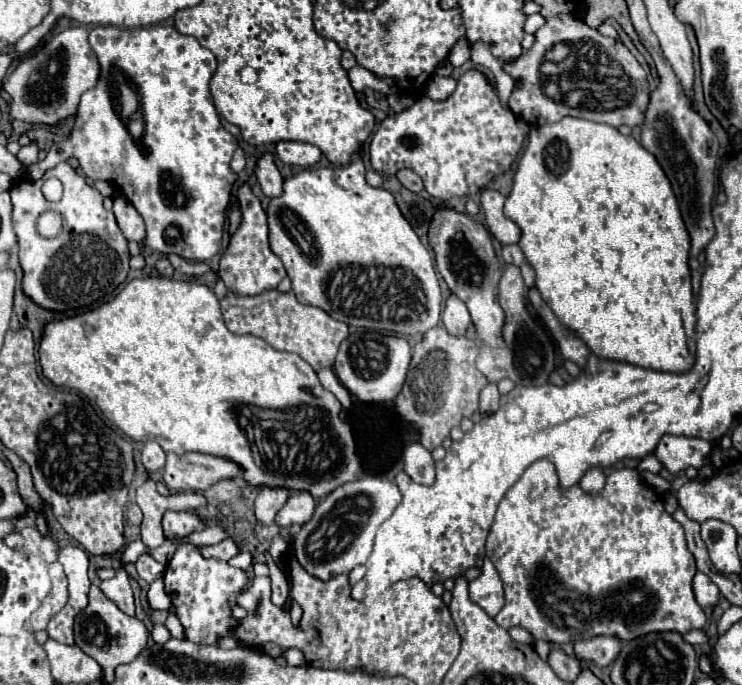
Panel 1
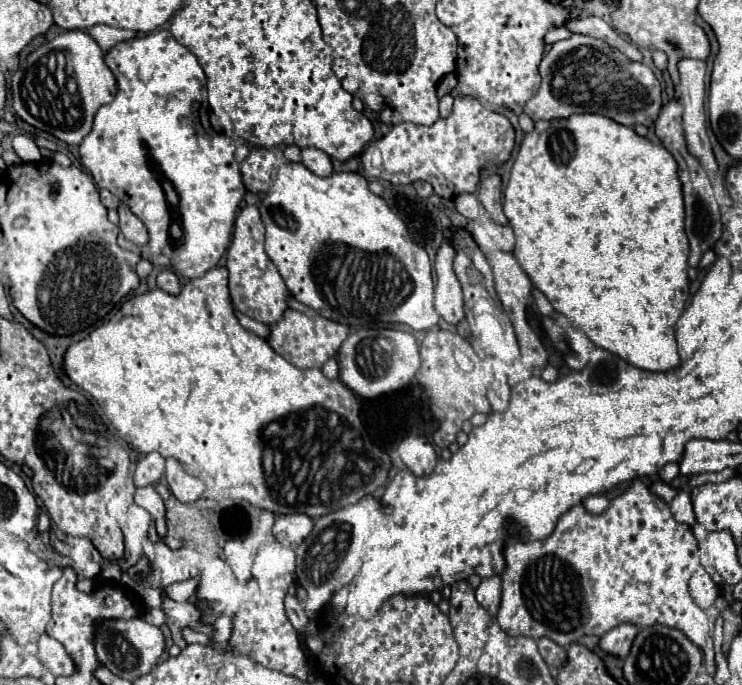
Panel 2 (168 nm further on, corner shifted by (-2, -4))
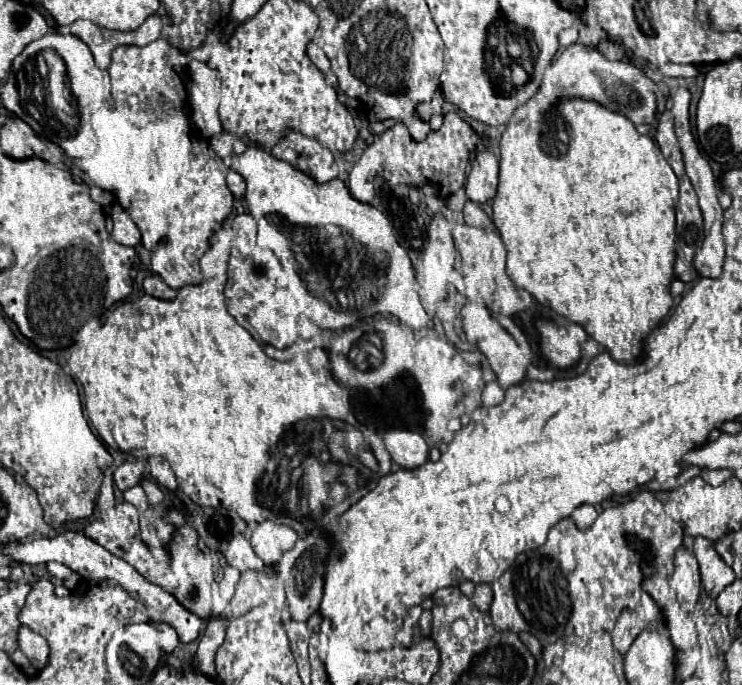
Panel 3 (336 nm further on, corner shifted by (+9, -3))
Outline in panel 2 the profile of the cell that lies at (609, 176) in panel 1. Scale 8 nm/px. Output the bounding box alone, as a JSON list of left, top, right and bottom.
[504,113,690,371]

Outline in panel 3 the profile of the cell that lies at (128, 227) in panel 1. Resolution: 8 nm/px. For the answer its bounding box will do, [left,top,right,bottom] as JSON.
[111,204,141,246]

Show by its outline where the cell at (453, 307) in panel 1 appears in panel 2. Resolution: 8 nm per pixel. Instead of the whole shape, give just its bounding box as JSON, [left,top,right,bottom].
[434,231,464,325]

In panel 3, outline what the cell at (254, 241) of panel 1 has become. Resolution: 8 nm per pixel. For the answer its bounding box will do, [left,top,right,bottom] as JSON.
[227,214,301,348]

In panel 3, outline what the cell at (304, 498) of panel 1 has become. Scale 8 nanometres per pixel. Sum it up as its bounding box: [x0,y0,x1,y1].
[251,520,299,566]

